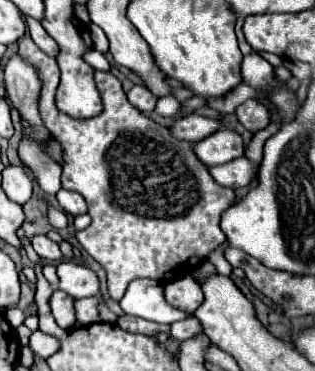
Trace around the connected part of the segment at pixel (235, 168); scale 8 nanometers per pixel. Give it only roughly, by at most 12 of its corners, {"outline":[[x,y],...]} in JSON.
{"outline":[[245,156],[209,172],[217,184],[237,190],[251,182],[255,166]]}

